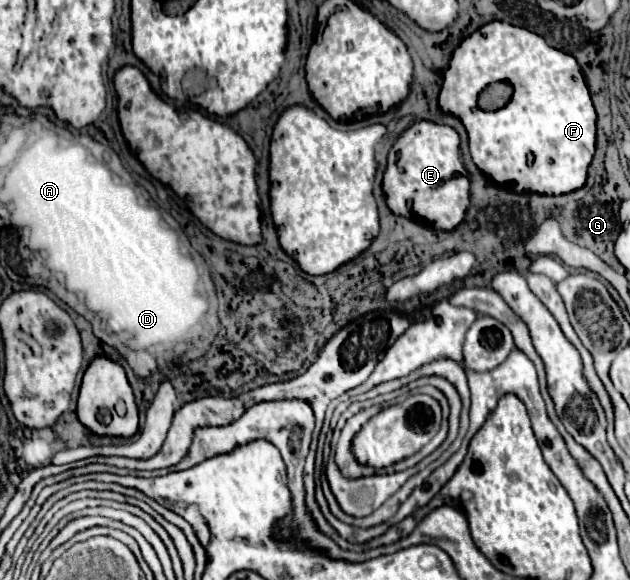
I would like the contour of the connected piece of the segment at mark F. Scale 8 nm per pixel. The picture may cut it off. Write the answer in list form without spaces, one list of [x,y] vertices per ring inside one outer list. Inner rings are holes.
[[[494,20],[494,22],[488,22],[484,24],[480,30],[476,30],[474,34],[470,34],[468,38],[464,38],[460,42],[460,46],[454,50],[452,54],[452,60],[450,60],[450,66],[444,74],[444,86],[440,90],[440,108],[444,112],[450,112],[452,116],[460,118],[462,124],[466,126],[468,130],[468,136],[470,136],[470,154],[472,154],[472,160],[474,164],[486,174],[490,176],[494,182],[498,184],[512,184],[516,182],[516,190],[518,192],[536,192],[536,194],[568,194],[568,192],[574,192],[578,188],[582,188],[586,184],[586,172],[588,172],[588,166],[592,162],[592,156],[594,156],[594,150],[596,150],[596,110],[592,106],[592,100],[590,100],[590,92],[588,92],[588,86],[586,86],[586,80],[582,76],[582,70],[578,66],[578,62],[566,54],[566,52],[560,52],[556,48],[550,48],[544,38],[540,38],[538,34],[526,30],[526,28],[520,28],[520,26],[512,26],[508,22],[500,22],[500,20]],[[500,80],[506,80],[514,86],[514,96],[512,100],[496,110],[496,112],[484,112],[478,108],[478,94],[482,92],[482,88],[486,88],[488,84],[492,82],[500,82]]]

